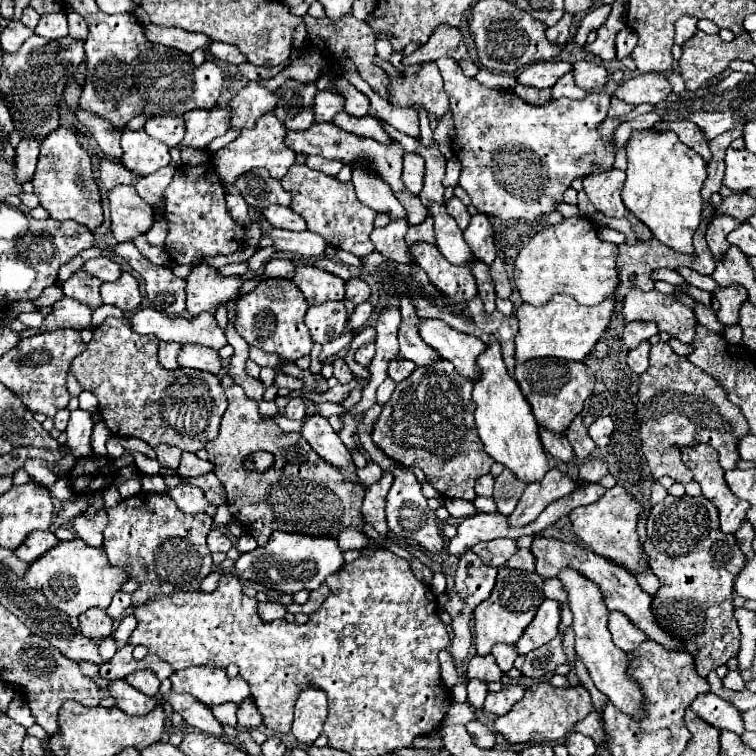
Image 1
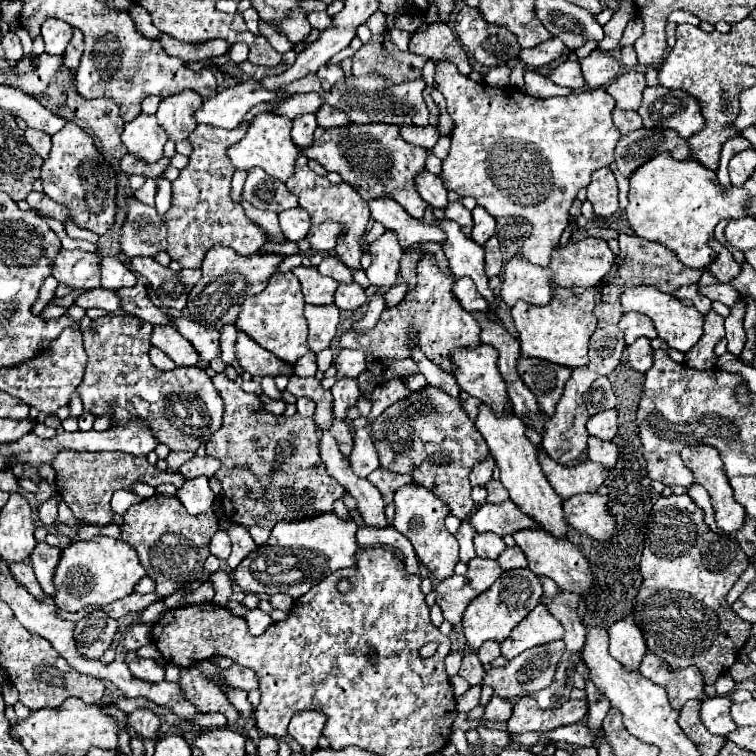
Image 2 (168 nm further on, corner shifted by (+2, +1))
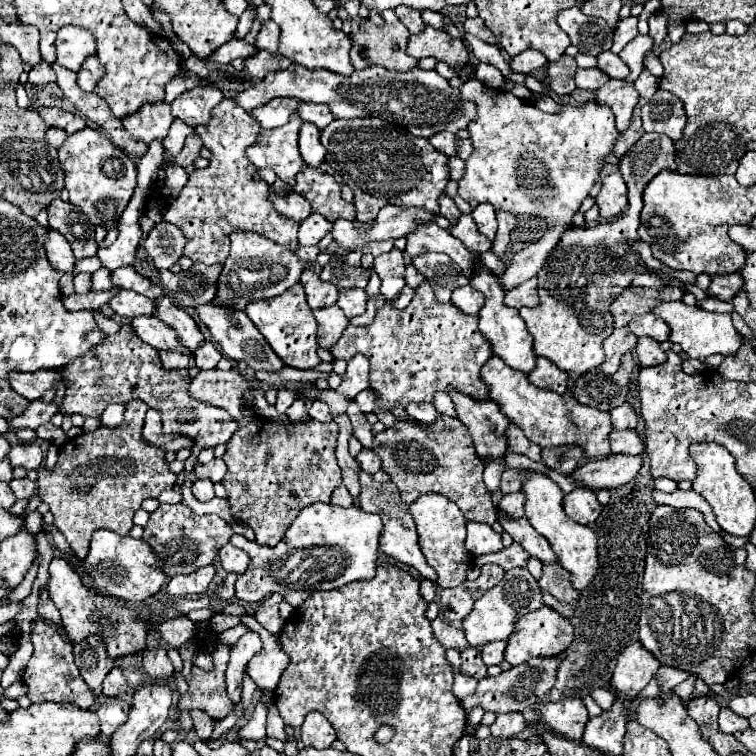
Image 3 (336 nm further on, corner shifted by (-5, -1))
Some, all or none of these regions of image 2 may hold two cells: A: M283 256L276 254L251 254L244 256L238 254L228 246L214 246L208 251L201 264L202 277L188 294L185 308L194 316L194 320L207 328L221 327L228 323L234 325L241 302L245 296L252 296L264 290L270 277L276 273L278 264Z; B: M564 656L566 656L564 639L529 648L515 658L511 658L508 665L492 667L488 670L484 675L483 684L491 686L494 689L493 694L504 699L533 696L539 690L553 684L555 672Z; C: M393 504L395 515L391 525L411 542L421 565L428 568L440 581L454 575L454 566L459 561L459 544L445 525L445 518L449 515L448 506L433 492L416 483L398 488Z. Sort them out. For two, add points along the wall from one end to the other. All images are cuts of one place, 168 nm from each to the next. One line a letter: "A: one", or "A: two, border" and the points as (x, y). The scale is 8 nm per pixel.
A: one
B: one
C: one

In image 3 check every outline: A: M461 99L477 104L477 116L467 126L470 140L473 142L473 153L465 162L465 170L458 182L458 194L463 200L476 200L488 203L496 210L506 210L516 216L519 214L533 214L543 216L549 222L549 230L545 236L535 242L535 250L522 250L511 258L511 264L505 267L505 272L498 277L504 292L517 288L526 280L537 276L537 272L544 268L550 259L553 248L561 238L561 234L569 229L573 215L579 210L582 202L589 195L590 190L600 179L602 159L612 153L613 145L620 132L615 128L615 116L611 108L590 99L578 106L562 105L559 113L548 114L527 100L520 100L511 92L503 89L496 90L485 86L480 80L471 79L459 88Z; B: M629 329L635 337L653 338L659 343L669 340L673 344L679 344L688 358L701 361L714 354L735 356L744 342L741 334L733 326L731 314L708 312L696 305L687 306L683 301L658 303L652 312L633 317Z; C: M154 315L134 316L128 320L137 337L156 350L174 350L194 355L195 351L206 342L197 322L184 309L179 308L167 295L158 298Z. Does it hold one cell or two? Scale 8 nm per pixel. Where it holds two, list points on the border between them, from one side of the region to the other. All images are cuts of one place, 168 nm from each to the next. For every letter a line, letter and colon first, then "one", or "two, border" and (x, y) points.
A: one
B: two, border (651, 312), (655, 313), (668, 325), (668, 339)
C: two, border (153, 316), (158, 317), (165, 323), (190, 353)

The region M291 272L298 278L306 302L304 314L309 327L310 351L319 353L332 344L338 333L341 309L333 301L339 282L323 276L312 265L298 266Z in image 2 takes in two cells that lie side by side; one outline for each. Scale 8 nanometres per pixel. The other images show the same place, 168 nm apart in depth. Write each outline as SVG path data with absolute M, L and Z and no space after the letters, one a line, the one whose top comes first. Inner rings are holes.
M308 265L308 267L298 266L291 272L294 274L294 277L298 278L301 284L301 292L306 305L325 306L333 303L334 295L339 286L338 281L323 276L312 265Z
M335 304L325 306L305 305L304 314L309 327L310 351L319 353L329 347L338 333L340 311Z

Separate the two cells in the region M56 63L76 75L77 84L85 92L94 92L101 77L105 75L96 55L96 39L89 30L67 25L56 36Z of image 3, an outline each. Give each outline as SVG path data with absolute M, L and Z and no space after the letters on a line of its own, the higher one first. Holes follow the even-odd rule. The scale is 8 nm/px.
M67 25L59 30L56 37L56 63L73 74L79 73L87 58L96 56L96 39L85 28Z
M97 55L91 56L82 64L79 73L76 73L77 84L85 92L94 92L101 77L105 75L105 69L102 67Z

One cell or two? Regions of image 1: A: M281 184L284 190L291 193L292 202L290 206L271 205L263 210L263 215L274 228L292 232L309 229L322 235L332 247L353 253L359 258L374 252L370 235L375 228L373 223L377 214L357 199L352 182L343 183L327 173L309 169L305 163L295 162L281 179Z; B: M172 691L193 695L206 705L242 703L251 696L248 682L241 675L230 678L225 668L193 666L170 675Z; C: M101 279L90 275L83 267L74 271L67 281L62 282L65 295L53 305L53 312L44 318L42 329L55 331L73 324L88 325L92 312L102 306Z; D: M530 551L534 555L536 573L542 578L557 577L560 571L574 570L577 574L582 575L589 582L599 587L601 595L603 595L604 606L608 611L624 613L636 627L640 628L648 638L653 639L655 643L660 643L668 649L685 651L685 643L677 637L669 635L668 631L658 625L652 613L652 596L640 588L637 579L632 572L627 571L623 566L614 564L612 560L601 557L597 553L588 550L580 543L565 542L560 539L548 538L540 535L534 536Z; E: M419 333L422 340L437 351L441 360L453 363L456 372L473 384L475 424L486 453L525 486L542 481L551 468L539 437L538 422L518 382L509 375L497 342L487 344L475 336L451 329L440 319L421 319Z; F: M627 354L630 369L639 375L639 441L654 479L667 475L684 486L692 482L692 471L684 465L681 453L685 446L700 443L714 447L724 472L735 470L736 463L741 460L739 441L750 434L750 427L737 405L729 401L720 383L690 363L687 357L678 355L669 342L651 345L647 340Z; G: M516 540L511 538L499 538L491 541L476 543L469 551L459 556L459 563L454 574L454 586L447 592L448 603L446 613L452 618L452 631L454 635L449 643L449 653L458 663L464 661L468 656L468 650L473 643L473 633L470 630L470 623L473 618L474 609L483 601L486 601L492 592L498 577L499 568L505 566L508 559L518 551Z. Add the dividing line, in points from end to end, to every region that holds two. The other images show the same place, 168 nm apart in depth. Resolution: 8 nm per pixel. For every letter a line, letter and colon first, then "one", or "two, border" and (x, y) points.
A: two, border (289, 207), (305, 220), (307, 228)
B: one
C: two, border (65, 296), (84, 302), (93, 309)
D: one
E: two, border (487, 344), (486, 348), (476, 359), (480, 375), (473, 384)
F: two, border (652, 345), (648, 352), (648, 366), (641, 376)
G: two, border (470, 550), (486, 564), (498, 568)

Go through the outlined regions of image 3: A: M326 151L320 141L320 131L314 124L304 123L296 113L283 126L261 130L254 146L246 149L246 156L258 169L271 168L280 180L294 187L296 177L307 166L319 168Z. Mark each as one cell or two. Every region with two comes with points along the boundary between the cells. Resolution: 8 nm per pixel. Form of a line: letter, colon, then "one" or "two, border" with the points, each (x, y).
A: two, border (303, 122), (299, 128), (297, 145), (300, 156), (307, 165)

